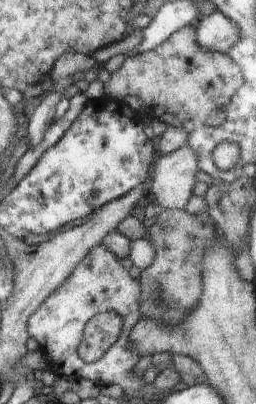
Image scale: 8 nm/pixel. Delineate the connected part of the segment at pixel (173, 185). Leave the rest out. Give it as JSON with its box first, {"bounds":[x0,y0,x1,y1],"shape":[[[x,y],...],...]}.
{"bounds":[149,145,202,210],"shape":[[[189,145],[170,155],[162,155],[149,178],[149,197],[158,210],[186,208],[193,195],[193,186],[202,176],[199,157]]]}

